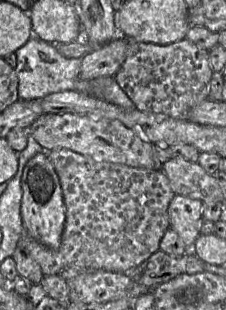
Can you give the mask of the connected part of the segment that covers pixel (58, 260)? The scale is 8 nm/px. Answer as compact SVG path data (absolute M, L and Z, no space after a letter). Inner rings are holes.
M53 149L47 154L59 177L66 208L61 242L58 248L49 248L34 239L25 229L17 244L17 247L26 248L27 253L38 262L44 276L60 274L66 268L101 269L129 274L159 250L161 239L170 227L169 205L175 196L161 169L95 161L69 149Z

